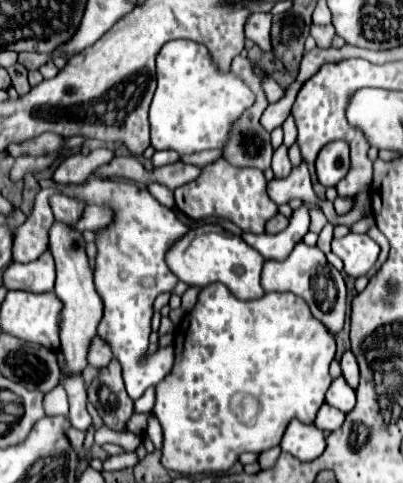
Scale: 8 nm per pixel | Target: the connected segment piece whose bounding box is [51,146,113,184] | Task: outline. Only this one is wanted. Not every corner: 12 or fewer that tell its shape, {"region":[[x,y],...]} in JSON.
{"region":[[107,148],[65,156],[51,180],[83,184],[91,172],[111,162]]}

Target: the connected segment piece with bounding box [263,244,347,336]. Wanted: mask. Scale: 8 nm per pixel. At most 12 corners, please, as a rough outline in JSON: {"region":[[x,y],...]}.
{"region":[[317,246],[263,266],[267,292],[293,292],[337,336],[343,276]]}

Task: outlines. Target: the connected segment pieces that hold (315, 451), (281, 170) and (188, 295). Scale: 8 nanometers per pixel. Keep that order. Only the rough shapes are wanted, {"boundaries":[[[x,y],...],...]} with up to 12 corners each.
{"boundaries":[[[291,420],[281,450],[311,462],[325,450],[325,434]],[[279,146],[273,154],[275,178],[291,172],[287,146]],[[189,287],[181,297],[181,308],[189,313],[201,288]]]}

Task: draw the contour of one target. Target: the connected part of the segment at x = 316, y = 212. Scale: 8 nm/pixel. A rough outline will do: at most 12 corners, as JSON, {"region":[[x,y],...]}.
{"region":[[311,208],[311,230],[319,234],[327,224],[319,208]]}

